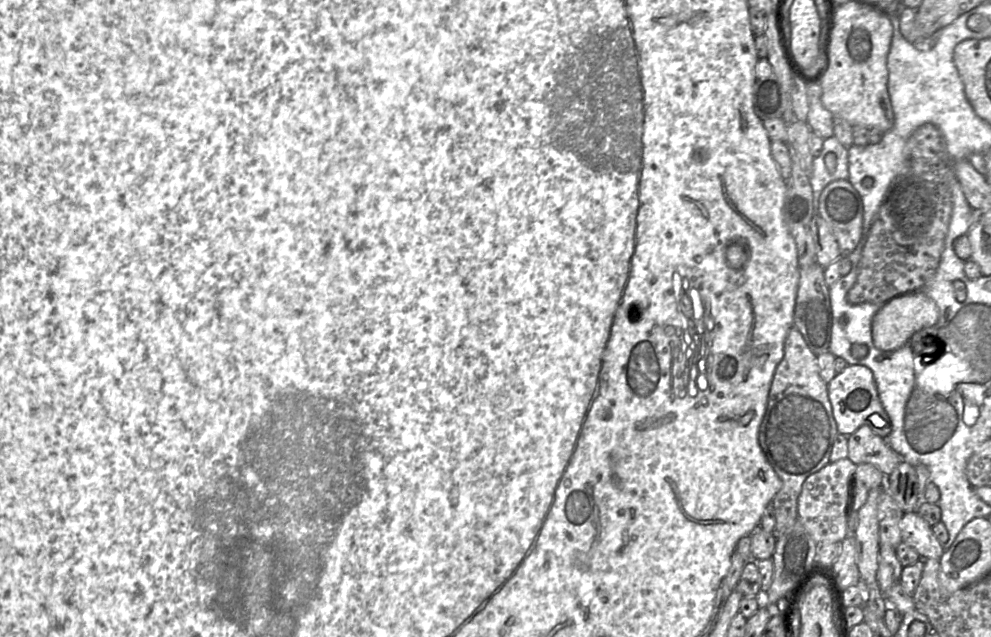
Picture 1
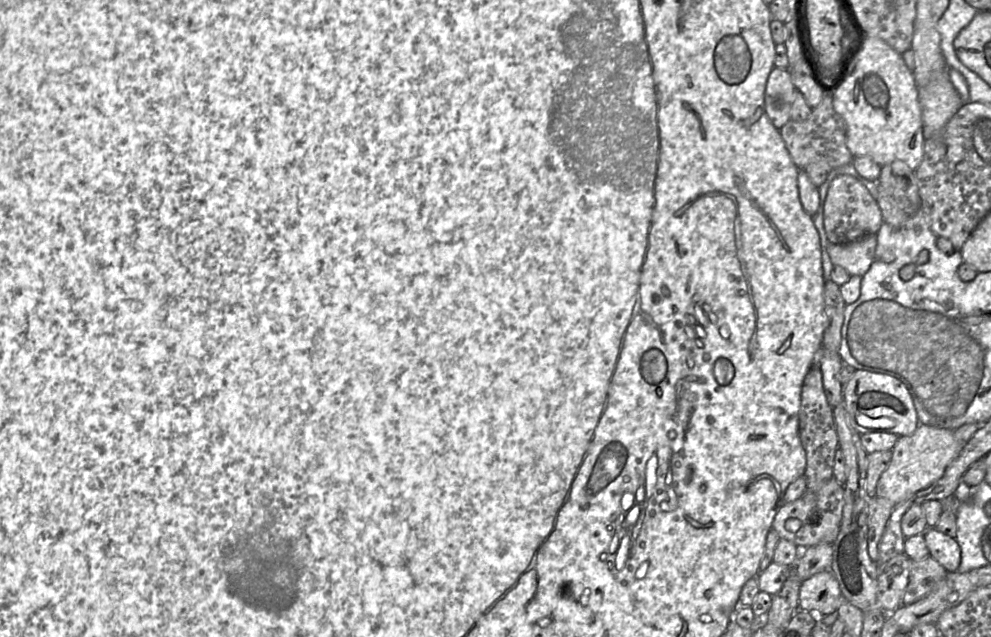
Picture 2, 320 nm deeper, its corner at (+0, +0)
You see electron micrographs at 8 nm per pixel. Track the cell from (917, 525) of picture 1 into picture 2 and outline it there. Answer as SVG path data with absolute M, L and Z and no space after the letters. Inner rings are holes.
M928 527L923 535L929 555L947 572L957 571L961 562L961 548L956 539L945 535L935 527Z

